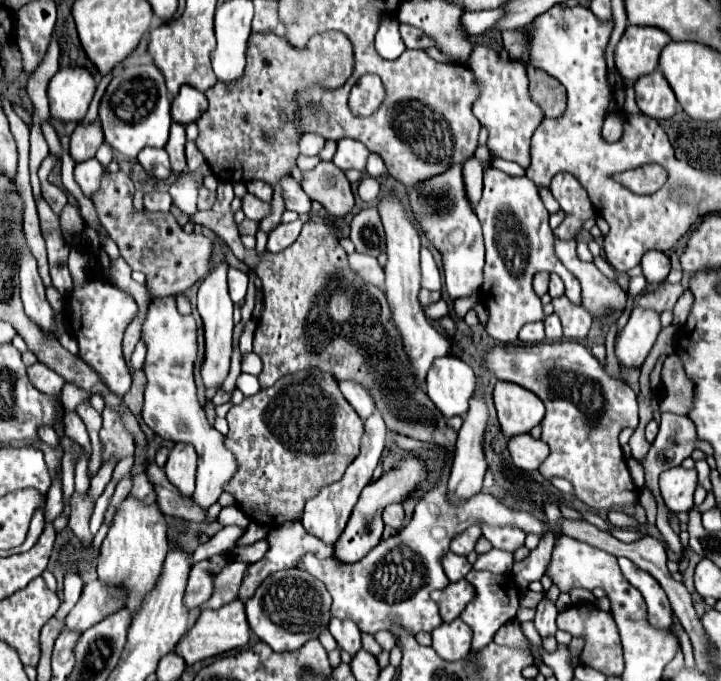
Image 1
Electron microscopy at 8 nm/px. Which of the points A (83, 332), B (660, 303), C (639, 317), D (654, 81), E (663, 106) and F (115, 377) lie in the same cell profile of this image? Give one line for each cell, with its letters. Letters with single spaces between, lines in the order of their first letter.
A F
B
C
D E

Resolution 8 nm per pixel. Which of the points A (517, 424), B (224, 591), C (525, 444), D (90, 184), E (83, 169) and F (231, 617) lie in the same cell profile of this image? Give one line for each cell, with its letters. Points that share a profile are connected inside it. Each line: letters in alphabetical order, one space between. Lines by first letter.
A
B
C
D E
F

